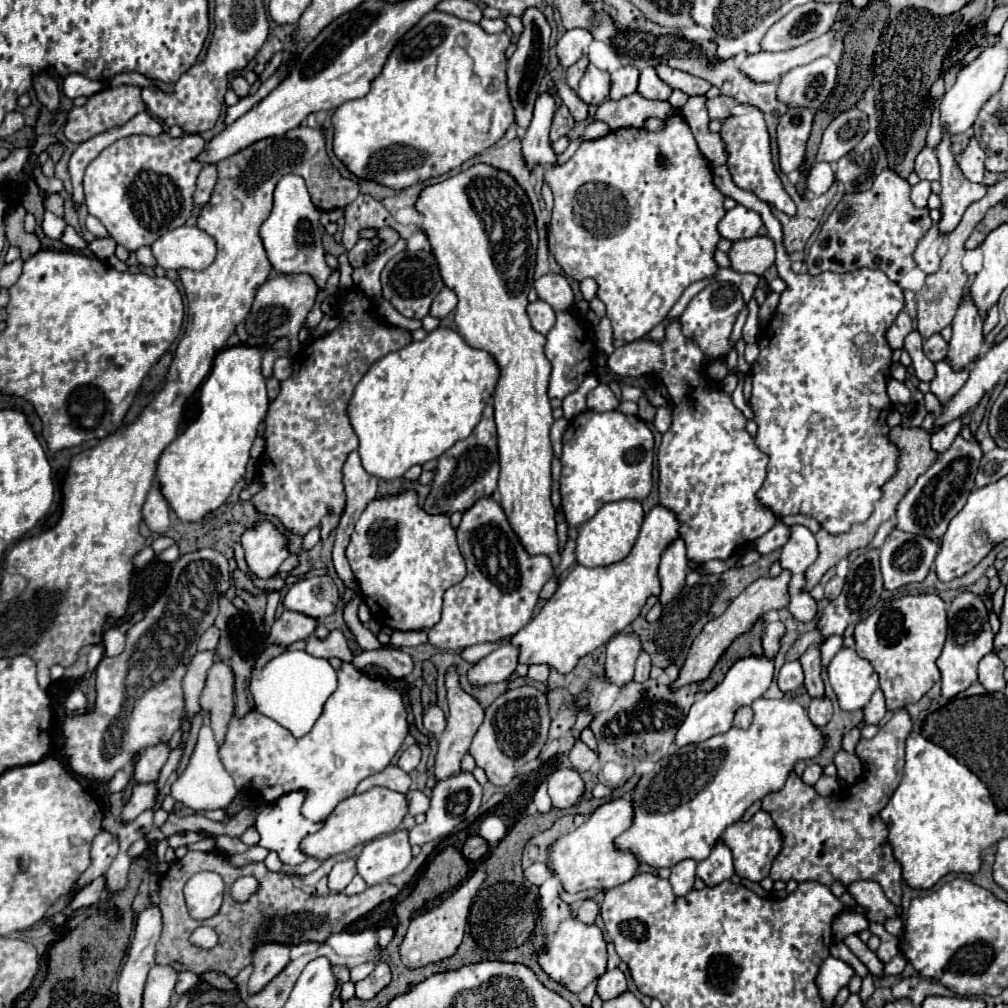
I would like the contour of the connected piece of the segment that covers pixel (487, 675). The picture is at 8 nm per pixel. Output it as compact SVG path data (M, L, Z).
M504 643L468 669L468 683L474 687L484 687L488 683L504 681L514 673L516 665L518 665L518 647Z

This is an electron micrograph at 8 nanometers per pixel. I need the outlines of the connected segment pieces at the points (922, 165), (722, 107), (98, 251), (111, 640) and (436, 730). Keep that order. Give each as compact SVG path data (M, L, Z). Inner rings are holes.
M924 147L920 151L920 155L916 157L916 175L920 179L926 179L926 181L936 181L940 179L940 165L938 165L938 157L932 149Z
M718 95L714 99L708 99L706 109L708 109L712 119L722 119L724 121L720 135L722 135L722 139L726 143L726 151L730 155L726 167L732 175L732 181L740 189L756 193L762 201L774 203L776 209L780 209L782 213L794 217L796 215L796 205L788 197L788 193L784 191L784 187L780 183L780 177L774 171L774 163L772 163L772 155L770 155L770 137L768 137L766 121L764 121L762 113L756 107L736 103L734 99L730 99L726 95Z
M112 237L108 239L94 239L88 247L98 259L108 259L110 255L114 255L114 249L116 249L116 241Z
M110 627L106 629L104 633L104 639L102 639L102 645L104 645L104 655L106 657L116 657L118 653L124 651L124 633L120 633L116 627Z
M430 705L422 711L422 723L424 723L424 729L432 735L440 735L446 727L446 717L442 713L442 709L438 705Z

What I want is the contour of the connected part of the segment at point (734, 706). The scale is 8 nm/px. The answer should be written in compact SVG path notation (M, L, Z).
M744 657L740 661L736 661L730 671L726 673L724 681L720 685L716 685L712 691L700 695L694 705L690 707L688 715L684 717L682 725L678 727L678 733L674 737L674 743L684 747L688 743L702 743L718 733L726 733L732 727L732 717L740 707L752 705L754 699L758 699L760 695L764 695L764 691L770 687L772 683L772 675L774 675L774 661L762 657Z

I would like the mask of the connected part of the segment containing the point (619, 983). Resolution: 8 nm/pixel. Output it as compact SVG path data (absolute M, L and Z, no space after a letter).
M620 969L606 971L598 979L598 995L602 997L602 1001L614 999L614 997L622 995L624 991L626 991L626 975Z

